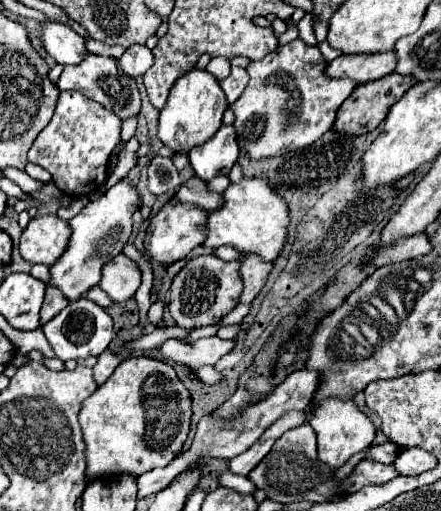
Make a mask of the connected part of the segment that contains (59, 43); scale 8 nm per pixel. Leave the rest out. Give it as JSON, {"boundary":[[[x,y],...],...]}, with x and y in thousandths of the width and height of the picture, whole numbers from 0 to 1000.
{"boundary":[[[120,41],[84,45],[88,76],[98,80],[102,100],[138,127],[179,123],[193,108],[193,80],[161,53]]]}

